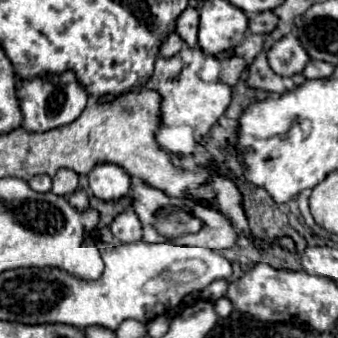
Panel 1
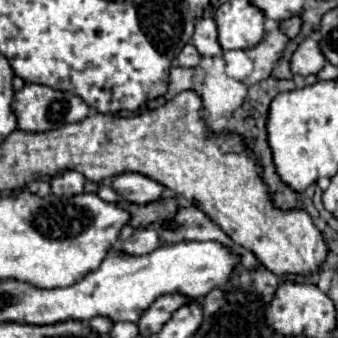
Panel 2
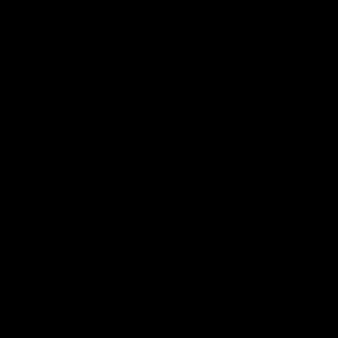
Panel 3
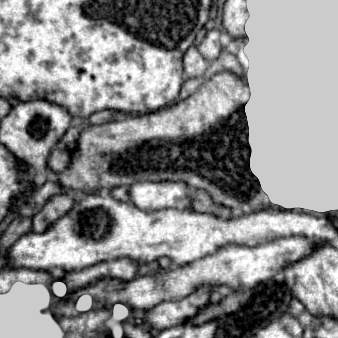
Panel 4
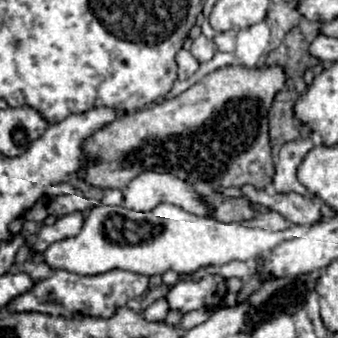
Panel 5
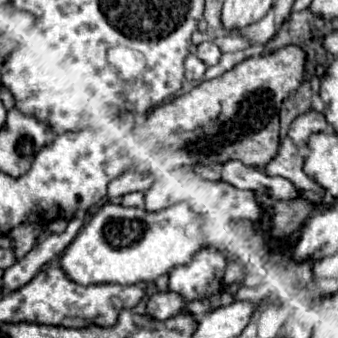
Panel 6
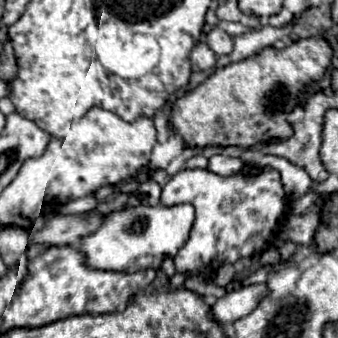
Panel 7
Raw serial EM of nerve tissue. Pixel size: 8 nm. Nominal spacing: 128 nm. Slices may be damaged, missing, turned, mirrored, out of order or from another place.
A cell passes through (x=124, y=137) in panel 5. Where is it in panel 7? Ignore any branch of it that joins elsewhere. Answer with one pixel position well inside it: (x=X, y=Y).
(x=246, y=106)

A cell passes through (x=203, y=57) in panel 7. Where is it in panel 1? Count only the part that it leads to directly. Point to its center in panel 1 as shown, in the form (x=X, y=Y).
(x=174, y=44)

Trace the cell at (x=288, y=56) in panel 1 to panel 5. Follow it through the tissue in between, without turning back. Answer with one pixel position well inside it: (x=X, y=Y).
(x=329, y=49)

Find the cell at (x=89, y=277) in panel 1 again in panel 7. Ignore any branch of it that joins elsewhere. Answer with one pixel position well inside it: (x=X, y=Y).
(x=138, y=238)

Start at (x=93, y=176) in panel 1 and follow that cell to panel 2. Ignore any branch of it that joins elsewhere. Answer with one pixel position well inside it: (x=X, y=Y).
(x=136, y=188)

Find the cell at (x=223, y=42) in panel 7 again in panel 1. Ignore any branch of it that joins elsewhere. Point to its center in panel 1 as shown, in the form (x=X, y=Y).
(x=188, y=25)

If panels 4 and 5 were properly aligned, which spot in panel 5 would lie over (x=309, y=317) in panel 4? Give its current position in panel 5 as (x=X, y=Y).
(x=321, y=319)

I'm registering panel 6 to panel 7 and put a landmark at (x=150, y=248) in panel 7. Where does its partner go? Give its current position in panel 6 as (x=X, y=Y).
(x=140, y=262)

